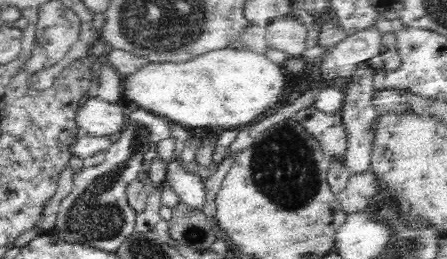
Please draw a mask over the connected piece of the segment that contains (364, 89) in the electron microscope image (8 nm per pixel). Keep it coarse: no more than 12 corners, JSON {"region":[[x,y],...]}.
{"region":[[357,65],[343,90],[347,125],[346,166],[367,172],[373,150],[368,124],[377,114],[368,102],[377,70]]}

